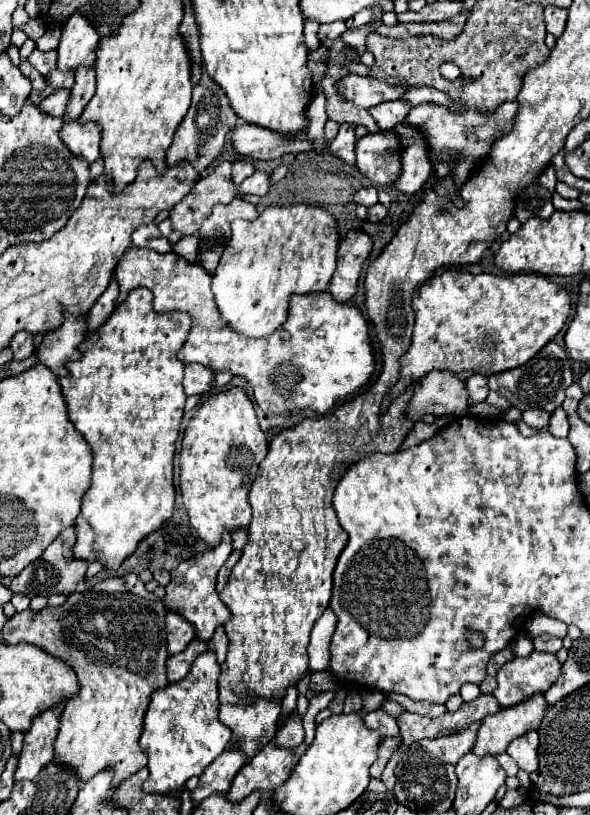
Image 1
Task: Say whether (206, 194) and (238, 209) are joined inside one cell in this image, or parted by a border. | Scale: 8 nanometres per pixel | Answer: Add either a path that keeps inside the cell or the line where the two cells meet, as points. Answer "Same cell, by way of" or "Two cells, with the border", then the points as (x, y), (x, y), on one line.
Two cells, with the border (199, 234), (200, 225), (202, 225), (202, 223), (210, 216), (212, 209), (216, 205), (227, 205), (228, 203), (231, 203), (234, 199), (237, 198)

